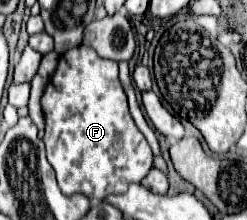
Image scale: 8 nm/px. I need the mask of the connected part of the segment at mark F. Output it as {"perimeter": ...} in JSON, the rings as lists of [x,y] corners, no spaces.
{"perimeter":[[[82,44],[60,56],[58,68],[42,96],[42,110],[46,118],[46,156],[56,172],[58,186],[66,196],[84,194],[90,200],[102,202],[110,194],[126,192],[128,184],[142,182],[154,166],[152,150],[130,116],[128,100],[118,78],[118,64],[114,60],[104,60],[96,56],[92,48]]]}

